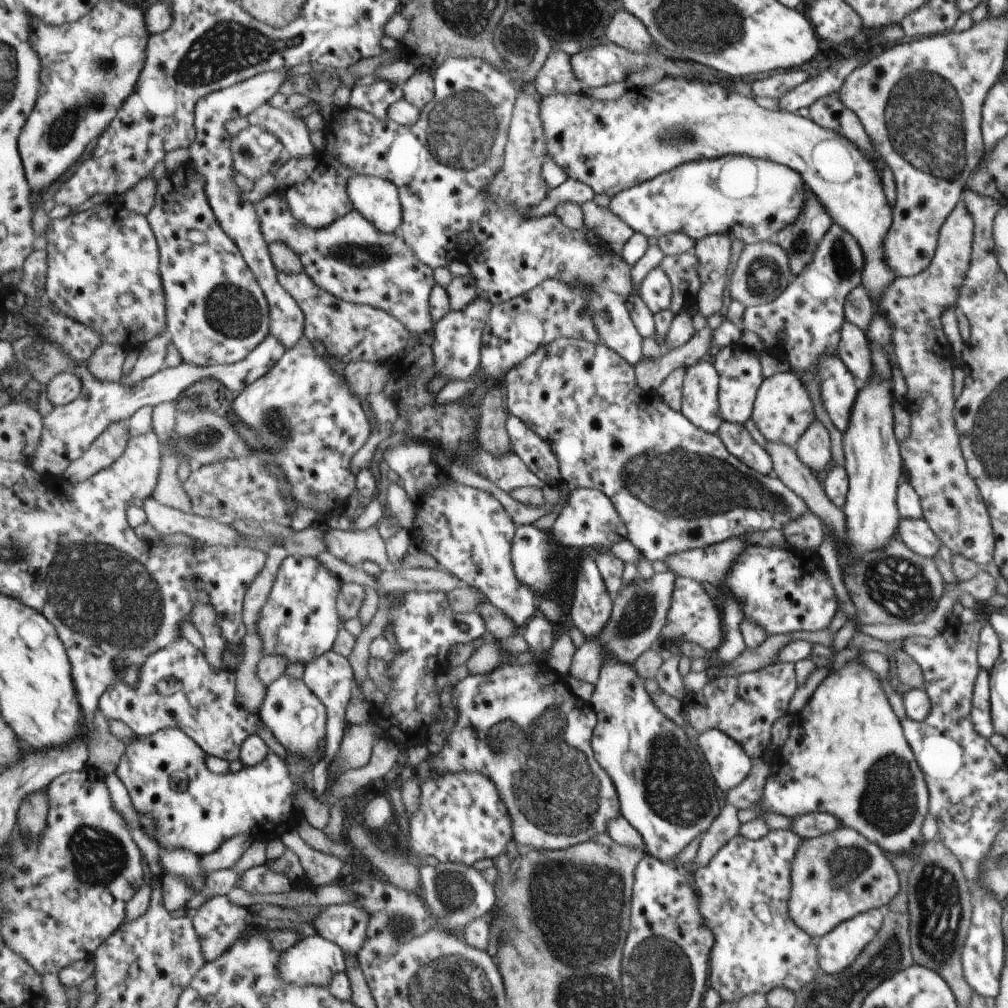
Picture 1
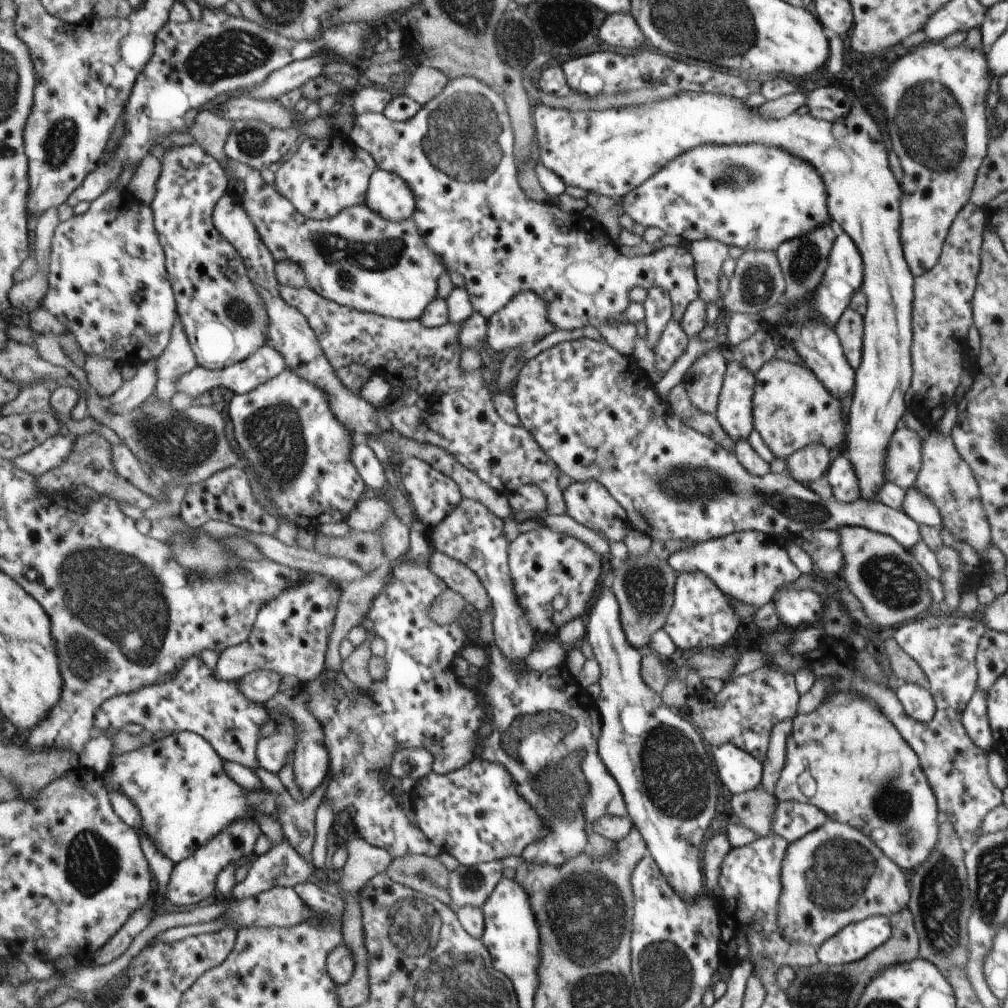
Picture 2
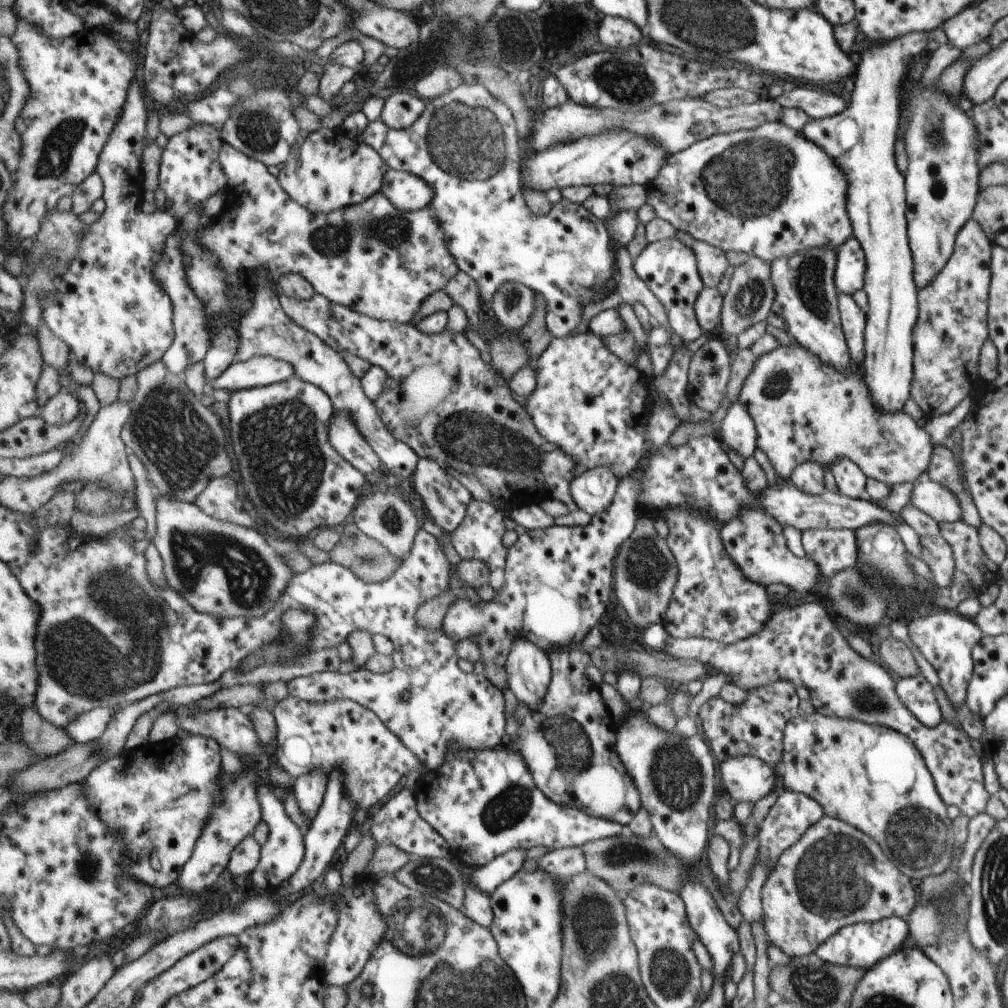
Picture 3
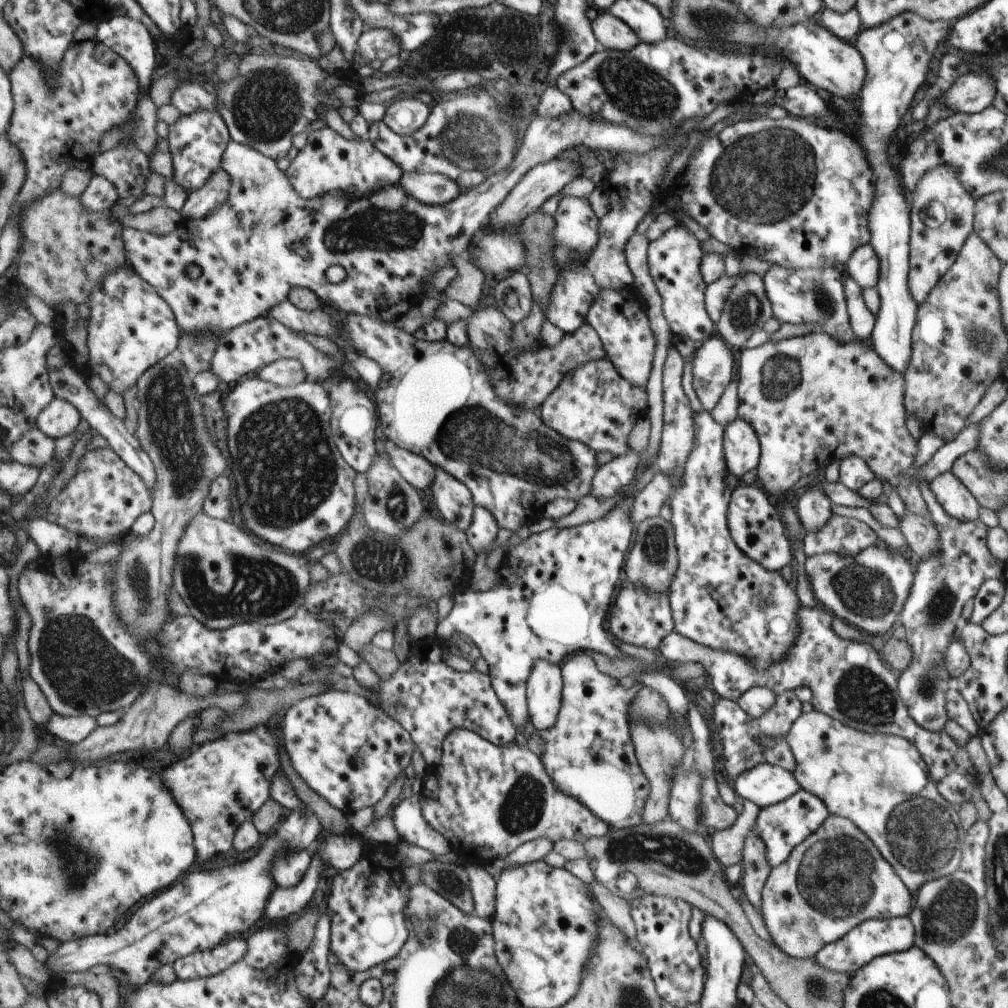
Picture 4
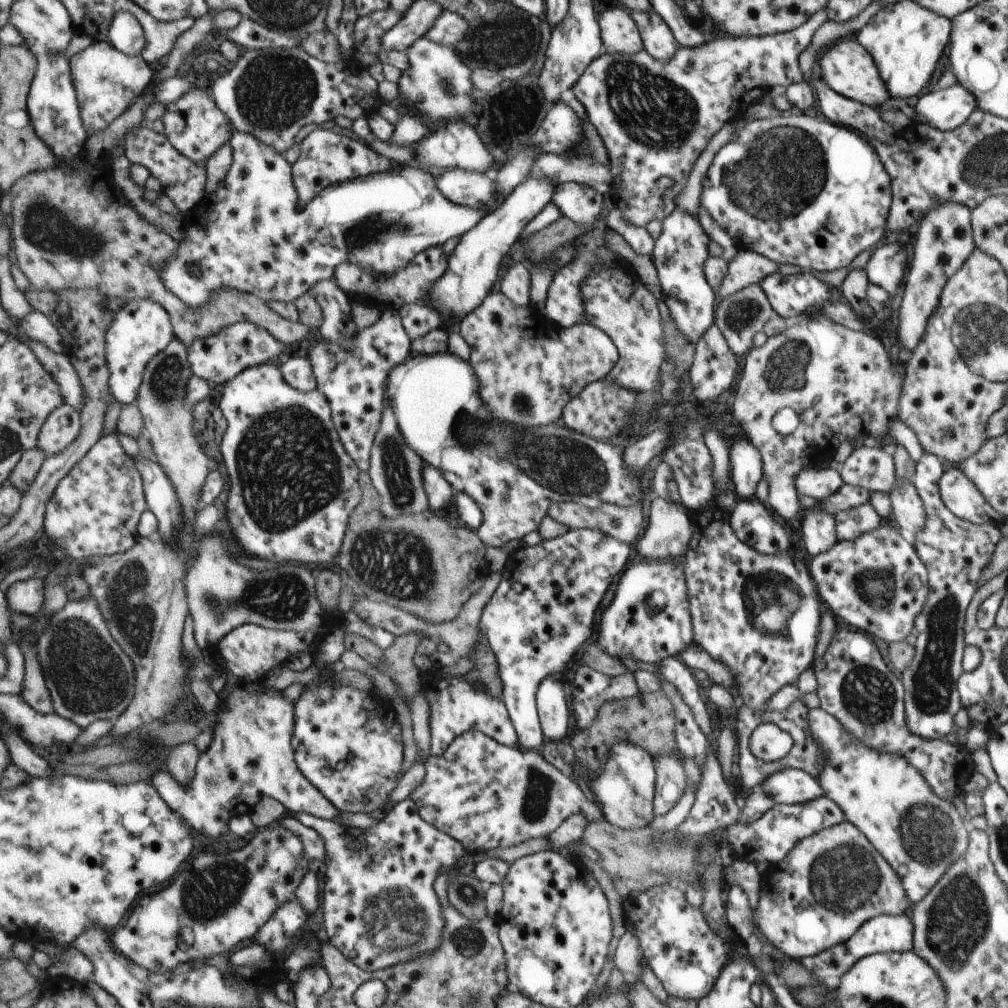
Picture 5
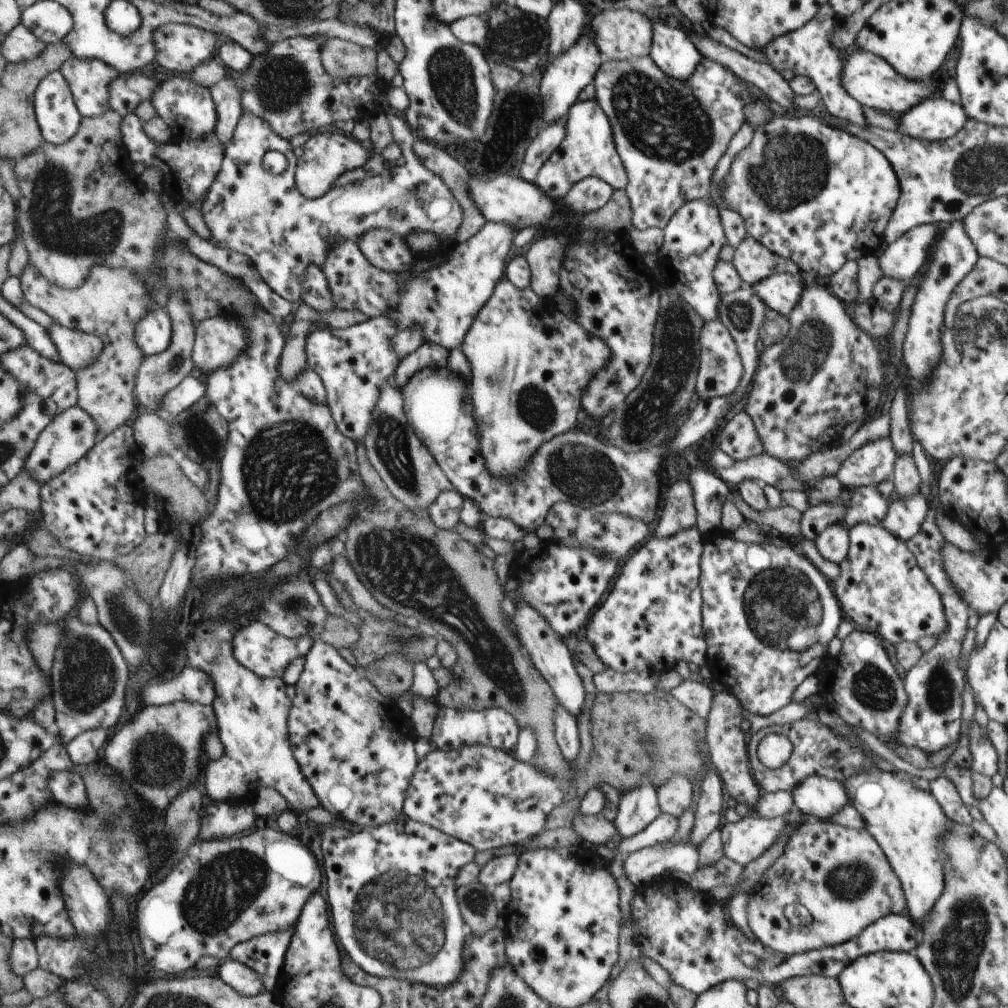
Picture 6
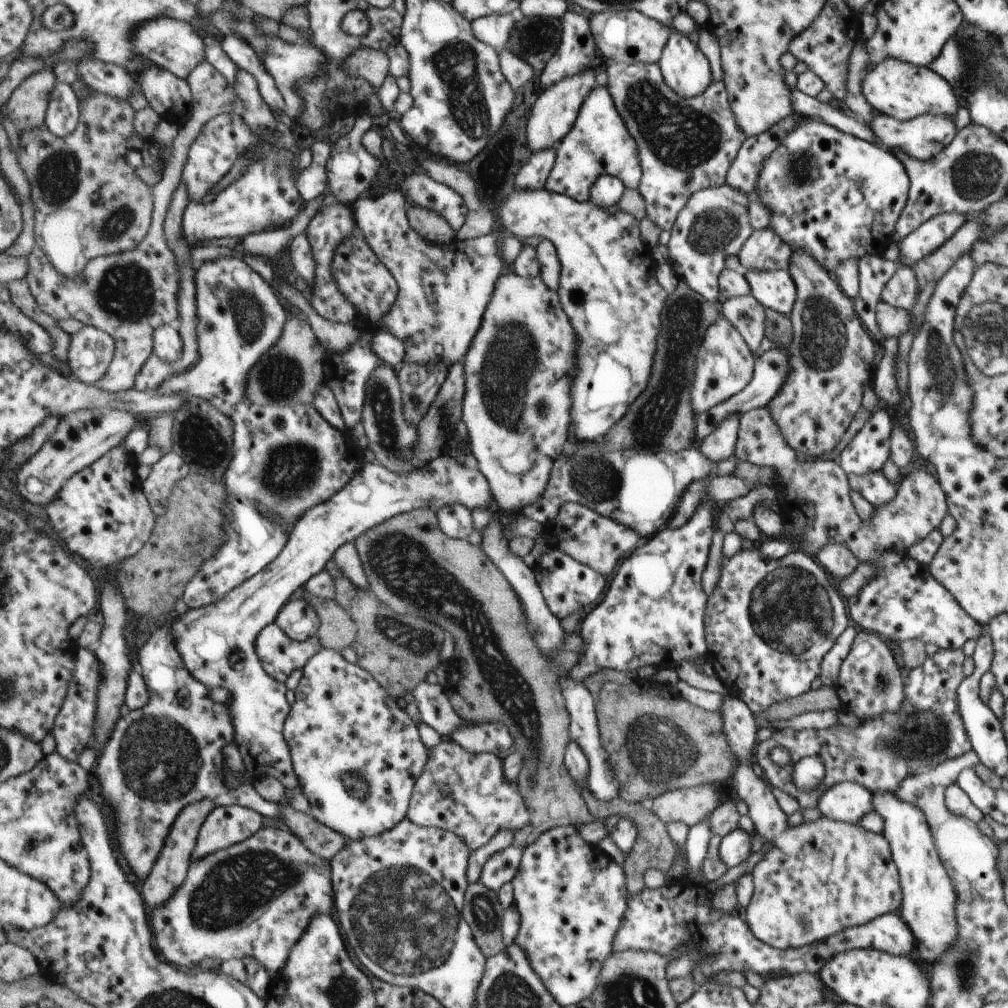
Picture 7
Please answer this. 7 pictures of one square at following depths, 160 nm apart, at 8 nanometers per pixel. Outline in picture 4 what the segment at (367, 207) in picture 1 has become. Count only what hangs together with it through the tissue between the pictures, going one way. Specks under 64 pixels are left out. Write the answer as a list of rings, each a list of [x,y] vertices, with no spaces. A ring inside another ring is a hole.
[[[404,171],[400,183],[407,189],[408,193],[428,205],[443,206],[463,194],[460,184],[442,172]]]

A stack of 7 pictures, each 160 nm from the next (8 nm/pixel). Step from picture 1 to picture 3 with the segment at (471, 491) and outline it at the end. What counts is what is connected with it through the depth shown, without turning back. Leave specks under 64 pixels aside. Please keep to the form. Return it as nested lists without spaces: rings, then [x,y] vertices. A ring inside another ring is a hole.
[[[473,499],[470,502],[466,519],[451,533],[451,544],[462,559],[482,560],[491,569],[490,584],[498,591],[505,582],[506,548],[503,546],[504,514],[495,504]],[[523,637],[512,639],[509,648],[504,662],[508,674],[508,689],[511,690],[519,703],[523,703],[528,707],[536,707],[544,700],[546,690],[550,684],[551,674],[548,652]]]

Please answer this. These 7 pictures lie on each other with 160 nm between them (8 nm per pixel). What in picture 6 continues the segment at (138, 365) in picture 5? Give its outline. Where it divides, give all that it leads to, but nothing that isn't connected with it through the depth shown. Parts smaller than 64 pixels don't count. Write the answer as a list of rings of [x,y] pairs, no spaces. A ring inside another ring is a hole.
[[[167,308],[150,311],[138,322],[136,341],[147,357],[165,352],[173,337],[174,323]]]

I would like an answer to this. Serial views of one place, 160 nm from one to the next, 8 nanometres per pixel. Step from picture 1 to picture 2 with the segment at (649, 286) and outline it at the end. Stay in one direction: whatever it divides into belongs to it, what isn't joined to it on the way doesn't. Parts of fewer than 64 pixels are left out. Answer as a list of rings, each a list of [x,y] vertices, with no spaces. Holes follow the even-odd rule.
[[[651,287],[642,302],[644,310],[644,323],[646,326],[647,348],[655,351],[656,342],[659,340],[665,325],[672,318],[670,298],[663,289]]]

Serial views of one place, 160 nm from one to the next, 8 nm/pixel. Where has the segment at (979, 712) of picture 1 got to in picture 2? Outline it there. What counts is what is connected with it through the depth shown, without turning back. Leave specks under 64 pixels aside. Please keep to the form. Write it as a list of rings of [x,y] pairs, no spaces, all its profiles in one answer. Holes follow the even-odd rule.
[[[978,688],[962,712],[962,726],[975,745],[984,751],[991,750],[992,730],[986,717],[986,694]]]

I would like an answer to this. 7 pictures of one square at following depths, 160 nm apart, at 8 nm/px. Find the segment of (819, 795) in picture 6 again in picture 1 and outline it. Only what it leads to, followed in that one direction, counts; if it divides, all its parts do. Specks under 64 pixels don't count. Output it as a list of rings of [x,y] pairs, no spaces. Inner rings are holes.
[[[717,729],[694,736],[710,766],[711,776],[723,792],[737,786],[749,774],[753,761],[730,736]]]

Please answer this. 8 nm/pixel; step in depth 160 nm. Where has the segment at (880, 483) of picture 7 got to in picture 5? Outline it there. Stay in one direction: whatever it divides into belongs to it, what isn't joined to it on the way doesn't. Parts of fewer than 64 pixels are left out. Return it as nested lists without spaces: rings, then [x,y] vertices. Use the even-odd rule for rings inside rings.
[[[869,502],[855,508],[838,512],[834,517],[834,527],[838,540],[852,541],[863,533],[878,528],[880,516]]]

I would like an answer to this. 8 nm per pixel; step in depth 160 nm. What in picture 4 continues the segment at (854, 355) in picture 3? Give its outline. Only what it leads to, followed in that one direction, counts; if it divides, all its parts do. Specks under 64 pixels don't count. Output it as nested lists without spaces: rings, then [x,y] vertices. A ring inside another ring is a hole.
[[[849,276],[842,278],[846,311],[850,314],[851,330],[859,341],[866,342],[873,330],[875,317],[862,299],[862,288]]]

